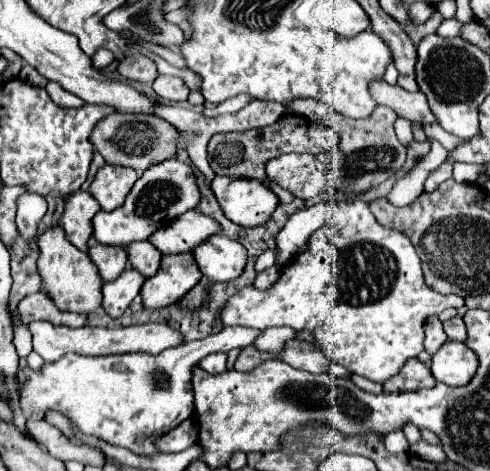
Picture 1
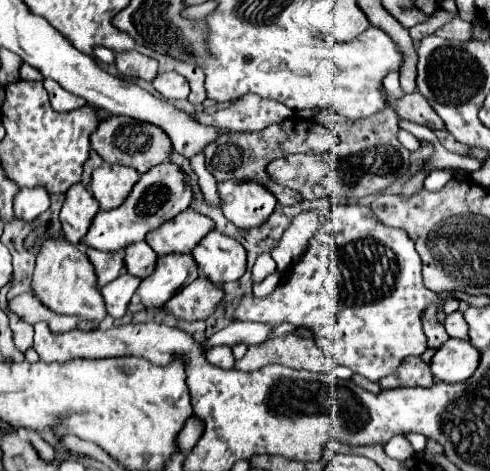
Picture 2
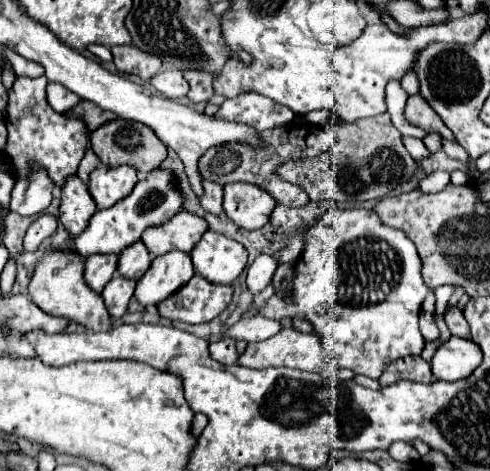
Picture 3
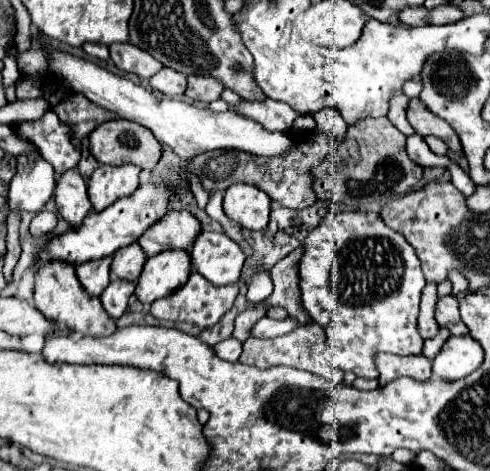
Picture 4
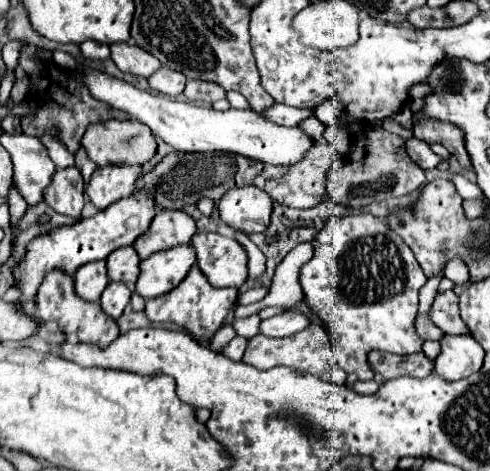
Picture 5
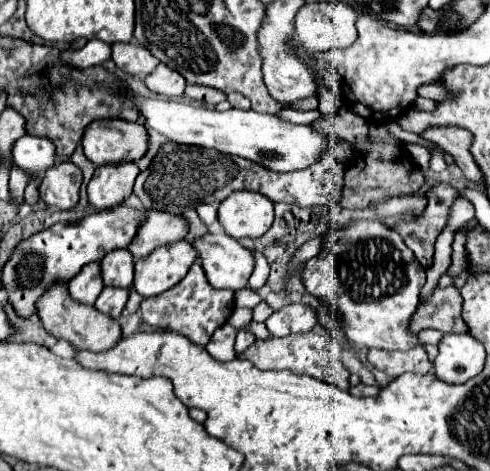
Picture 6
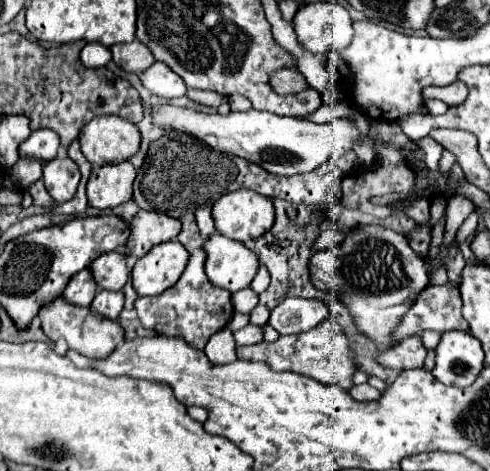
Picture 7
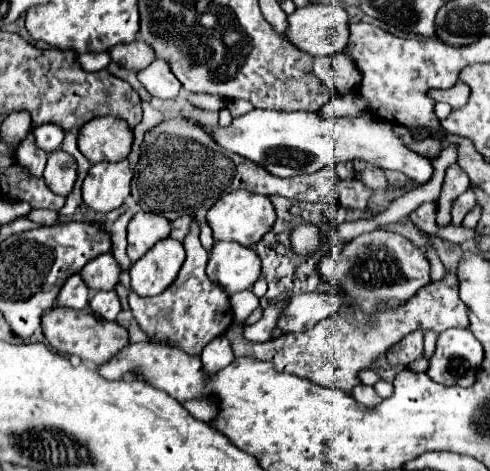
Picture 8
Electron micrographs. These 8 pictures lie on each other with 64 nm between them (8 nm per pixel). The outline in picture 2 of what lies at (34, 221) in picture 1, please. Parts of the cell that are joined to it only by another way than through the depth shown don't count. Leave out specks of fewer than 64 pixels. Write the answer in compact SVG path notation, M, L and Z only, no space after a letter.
M20 188L14 200L14 214L22 220L32 222L44 210L50 208L50 196L46 188Z

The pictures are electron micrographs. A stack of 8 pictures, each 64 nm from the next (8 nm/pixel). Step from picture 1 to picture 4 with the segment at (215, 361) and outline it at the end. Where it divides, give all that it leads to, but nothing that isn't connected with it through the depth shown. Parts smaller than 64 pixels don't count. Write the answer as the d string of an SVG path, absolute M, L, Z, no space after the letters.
M228 338L228 340L222 340L214 346L214 352L216 356L220 356L222 360L228 360L228 362L238 362L240 354L242 354L242 342L236 340L236 338Z

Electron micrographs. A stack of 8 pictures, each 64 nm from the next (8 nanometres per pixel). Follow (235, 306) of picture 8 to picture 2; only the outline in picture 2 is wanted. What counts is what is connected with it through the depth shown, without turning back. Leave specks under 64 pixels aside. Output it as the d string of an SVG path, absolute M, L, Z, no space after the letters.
M260 254L260 256L256 258L254 268L252 268L252 282L258 284L258 282L262 282L266 276L270 276L272 272L276 272L276 262L272 260L272 256L270 256L270 254Z

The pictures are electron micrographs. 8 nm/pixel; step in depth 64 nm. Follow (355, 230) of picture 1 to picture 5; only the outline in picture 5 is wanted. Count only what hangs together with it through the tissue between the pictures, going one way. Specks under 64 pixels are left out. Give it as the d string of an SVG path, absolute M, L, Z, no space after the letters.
M370 214L362 216L336 216L312 240L314 256L300 270L300 284L310 308L328 324L334 344L342 348L338 364L356 374L358 380L372 380L374 372L366 360L370 350L384 350L396 354L412 354L422 350L422 340L416 336L414 320L418 312L418 290L426 284L426 276L416 262L412 250L404 240L388 228L382 220Z

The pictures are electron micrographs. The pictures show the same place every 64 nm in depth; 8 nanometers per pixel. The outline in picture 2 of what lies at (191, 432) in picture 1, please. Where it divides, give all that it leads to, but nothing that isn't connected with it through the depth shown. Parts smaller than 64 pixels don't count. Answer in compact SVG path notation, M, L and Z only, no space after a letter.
M196 416L188 418L186 420L186 428L182 428L182 432L180 432L182 434L180 436L180 448L190 450L200 440L202 430L204 430L204 422L200 418L196 418Z

